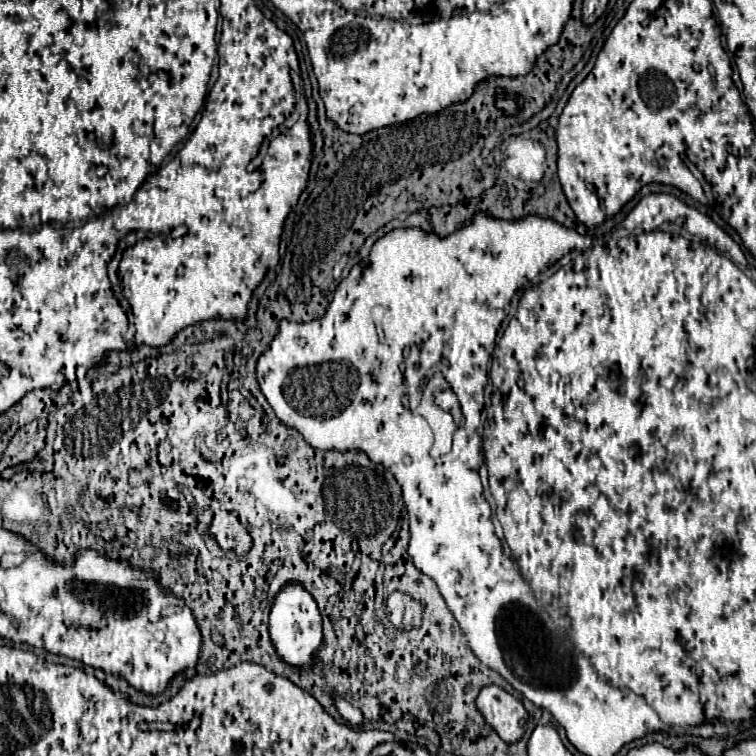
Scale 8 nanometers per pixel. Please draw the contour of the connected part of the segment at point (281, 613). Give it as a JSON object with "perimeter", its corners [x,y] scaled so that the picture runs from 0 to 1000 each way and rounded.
{"perimeter":[[[394,772],[376,775],[357,810],[357,847],[368,865],[368,870],[386,881],[386,884],[413,884],[421,873],[421,860],[426,857],[426,815],[421,810],[421,802],[405,780]]]}

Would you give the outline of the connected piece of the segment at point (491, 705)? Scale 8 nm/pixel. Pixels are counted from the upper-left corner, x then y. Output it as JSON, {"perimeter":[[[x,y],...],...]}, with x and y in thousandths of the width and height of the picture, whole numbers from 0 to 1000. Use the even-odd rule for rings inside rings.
{"perimeter":[[[640,907],[630,923],[630,934],[640,952],[656,966],[656,971],[677,984],[685,981],[693,971],[693,958],[698,952],[698,942],[690,929],[683,926],[661,907]]]}

